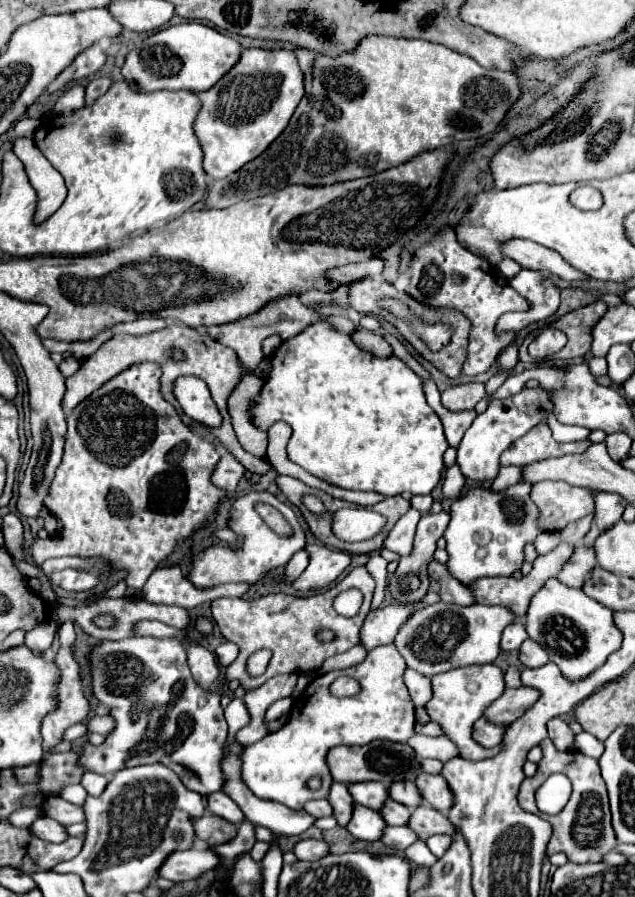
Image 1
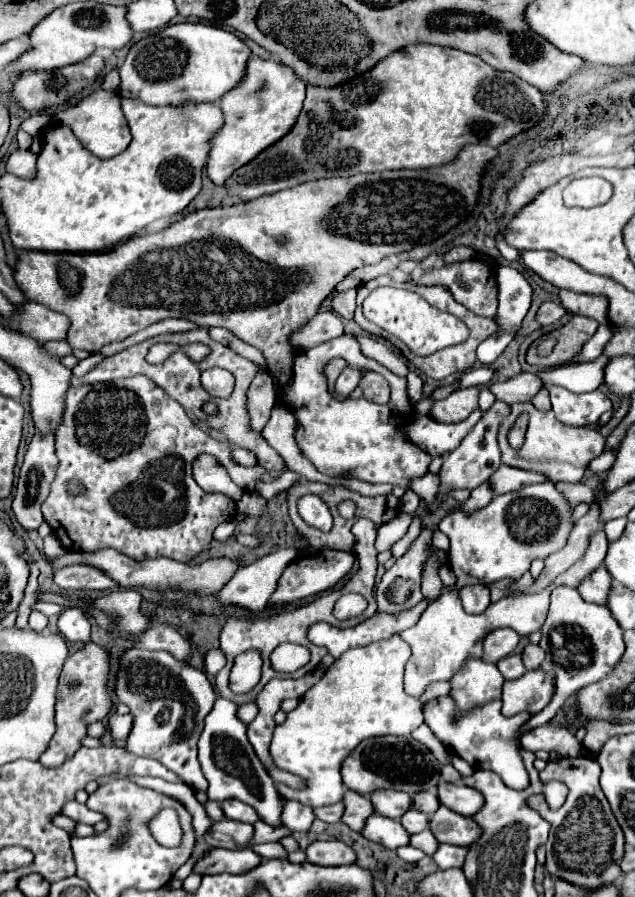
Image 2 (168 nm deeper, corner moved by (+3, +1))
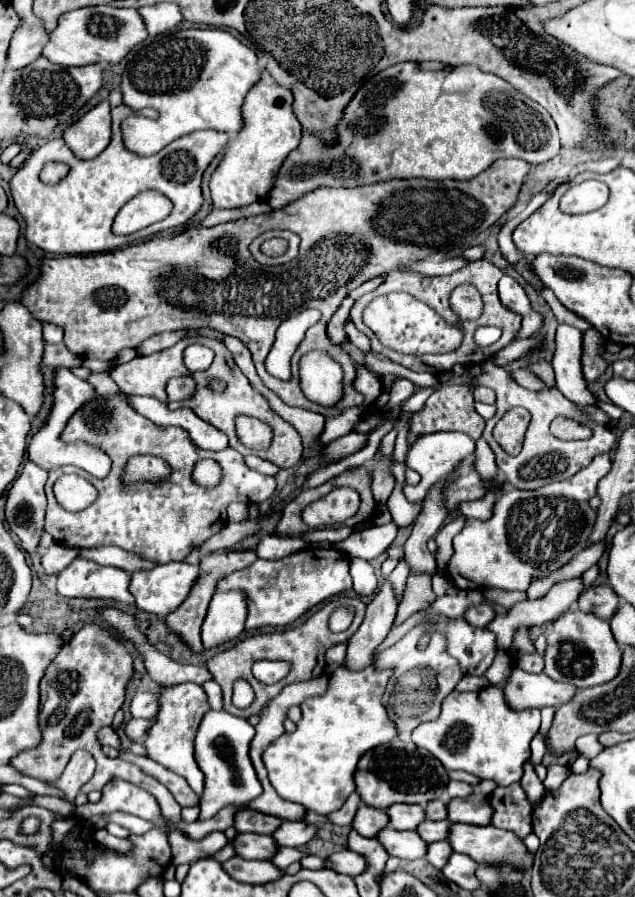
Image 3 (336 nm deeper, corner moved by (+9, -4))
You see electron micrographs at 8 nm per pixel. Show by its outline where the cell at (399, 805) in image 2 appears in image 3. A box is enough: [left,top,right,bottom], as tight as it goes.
[386,805,426,831]

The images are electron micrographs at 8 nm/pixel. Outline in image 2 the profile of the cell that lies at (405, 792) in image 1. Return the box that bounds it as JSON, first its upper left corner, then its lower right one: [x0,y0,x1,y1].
[412,790,440,814]

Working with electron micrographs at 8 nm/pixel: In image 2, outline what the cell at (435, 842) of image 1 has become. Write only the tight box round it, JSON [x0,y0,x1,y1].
[434,844,466,868]

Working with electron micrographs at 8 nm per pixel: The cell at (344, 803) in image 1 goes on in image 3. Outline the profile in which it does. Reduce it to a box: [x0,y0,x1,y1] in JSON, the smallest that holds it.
[352,805,390,837]

